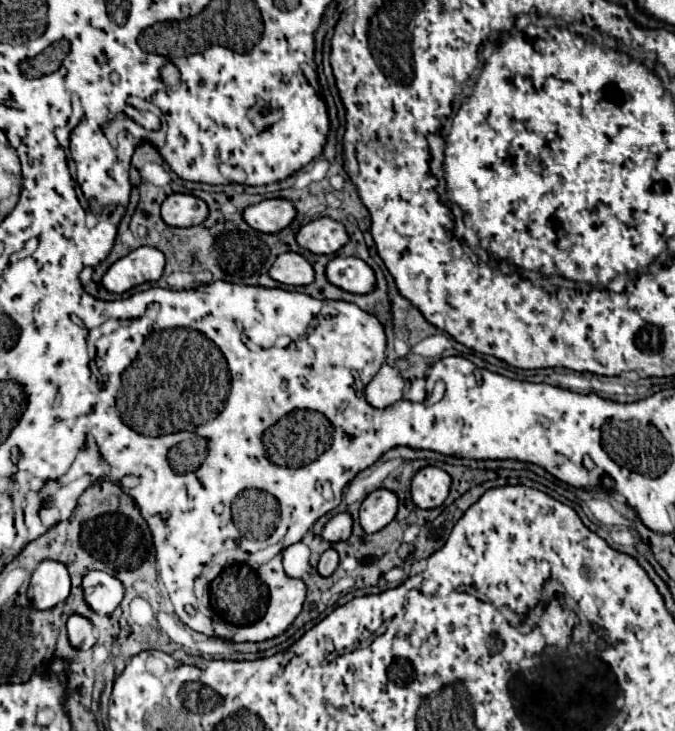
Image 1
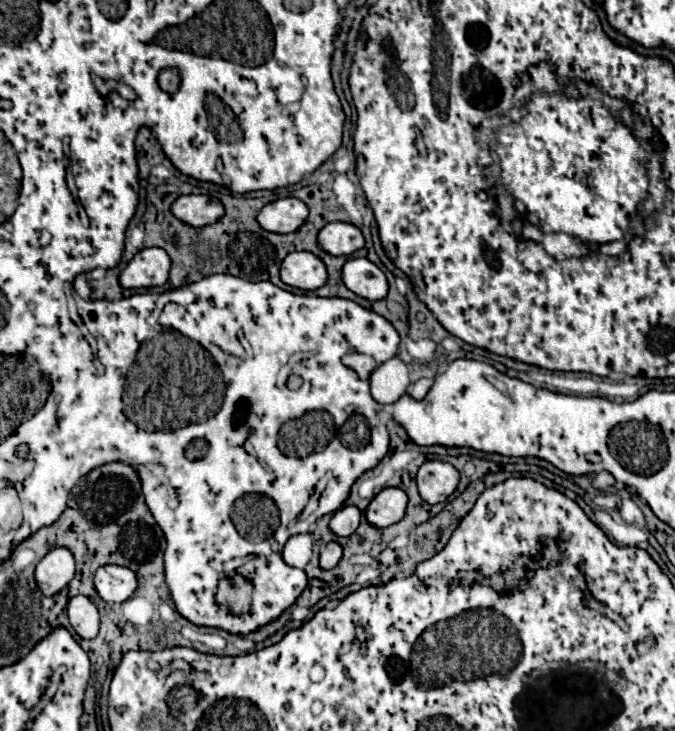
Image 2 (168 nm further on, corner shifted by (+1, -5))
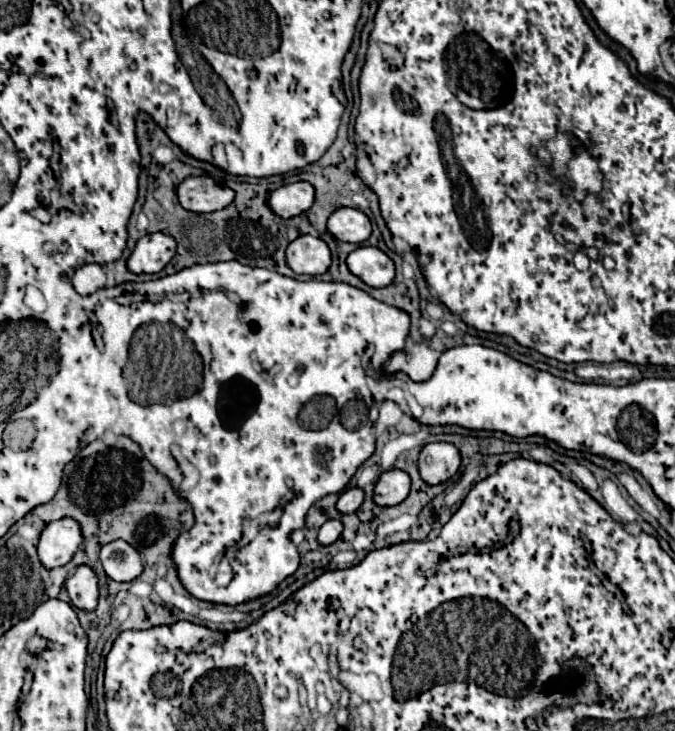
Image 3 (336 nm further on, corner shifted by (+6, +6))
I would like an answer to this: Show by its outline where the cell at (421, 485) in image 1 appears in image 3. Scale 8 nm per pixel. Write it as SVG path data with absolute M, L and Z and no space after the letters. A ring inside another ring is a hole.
M429 443L421 449L417 465L421 479L427 485L439 485L449 481L457 473L461 457L457 447L451 443Z

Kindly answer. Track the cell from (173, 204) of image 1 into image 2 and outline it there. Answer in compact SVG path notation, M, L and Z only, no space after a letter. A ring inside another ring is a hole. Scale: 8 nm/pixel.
M180 196L174 204L172 204L172 212L178 220L190 224L190 226L208 226L214 224L218 218L224 216L224 206L220 200L210 198L210 196Z

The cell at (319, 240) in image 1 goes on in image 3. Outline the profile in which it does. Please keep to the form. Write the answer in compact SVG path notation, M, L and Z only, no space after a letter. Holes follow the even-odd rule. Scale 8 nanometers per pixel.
M341 207L337 209L329 221L327 221L327 231L337 237L339 241L347 243L363 243L371 235L371 221L365 213L359 209L351 207Z

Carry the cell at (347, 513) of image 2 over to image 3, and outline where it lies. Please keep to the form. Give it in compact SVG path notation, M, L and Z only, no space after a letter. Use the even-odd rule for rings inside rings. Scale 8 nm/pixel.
M359 487L345 489L345 491L339 495L337 511L339 511L339 513L355 513L361 503L363 503L363 491L361 491Z

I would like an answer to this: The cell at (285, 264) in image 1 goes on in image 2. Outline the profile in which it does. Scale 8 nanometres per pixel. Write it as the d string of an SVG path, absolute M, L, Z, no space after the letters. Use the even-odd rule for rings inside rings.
M290 252L280 268L280 278L292 288L316 290L326 284L328 272L326 264L312 252Z

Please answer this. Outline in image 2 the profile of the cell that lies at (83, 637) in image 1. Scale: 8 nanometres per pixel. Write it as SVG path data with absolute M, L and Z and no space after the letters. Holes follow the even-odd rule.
M72 596L68 602L68 616L74 632L80 638L96 638L100 628L100 614L88 596Z

